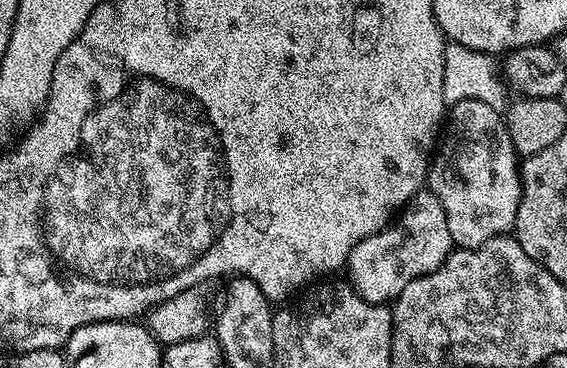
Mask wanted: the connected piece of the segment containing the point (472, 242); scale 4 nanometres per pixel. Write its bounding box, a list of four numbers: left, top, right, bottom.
[426,99,521,249]

